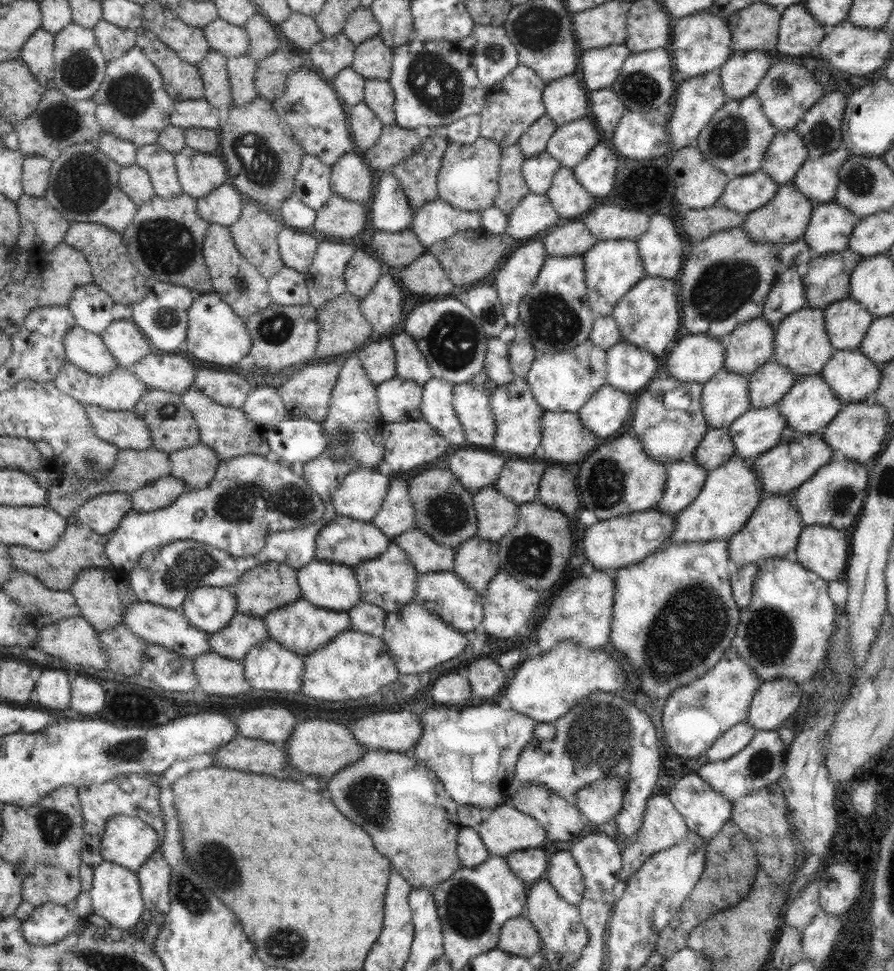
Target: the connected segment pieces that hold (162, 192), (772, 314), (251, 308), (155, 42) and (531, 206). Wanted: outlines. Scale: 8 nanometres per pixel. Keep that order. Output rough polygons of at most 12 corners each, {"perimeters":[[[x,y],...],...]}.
{"perimeters":[[[158,143],[137,147],[136,164],[156,195],[183,193],[174,154]],[[784,268],[761,317],[770,327],[807,305],[802,269]],[[210,223],[202,250],[212,292],[246,319],[272,304],[268,280]],[[142,26],[136,45],[176,101],[202,99],[197,65]],[[529,192],[508,215],[506,234],[533,240],[560,214],[547,194]]]}

